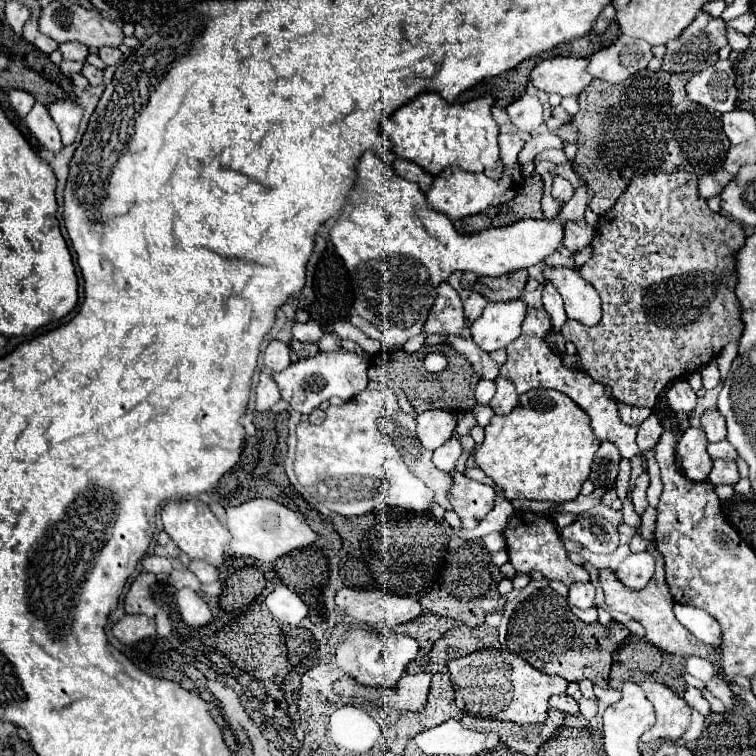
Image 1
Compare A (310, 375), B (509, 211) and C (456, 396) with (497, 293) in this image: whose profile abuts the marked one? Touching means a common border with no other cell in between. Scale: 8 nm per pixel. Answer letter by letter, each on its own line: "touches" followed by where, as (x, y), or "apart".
A: apart
B: apart
C: apart

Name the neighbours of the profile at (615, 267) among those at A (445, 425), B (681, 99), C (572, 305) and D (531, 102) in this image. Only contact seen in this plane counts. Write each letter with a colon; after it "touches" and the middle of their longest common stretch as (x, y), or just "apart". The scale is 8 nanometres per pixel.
A: apart
B: touches (648, 174)
C: touches (599, 298)
D: apart

